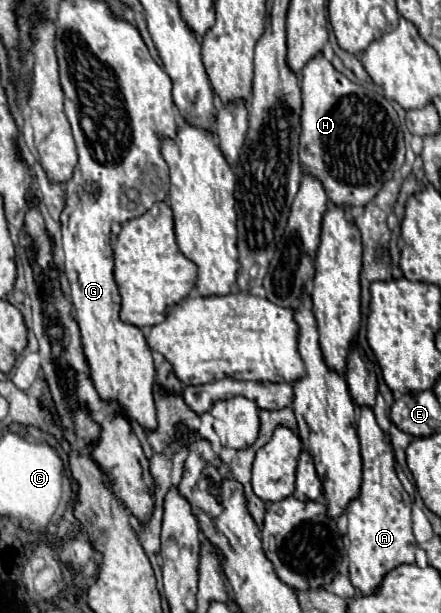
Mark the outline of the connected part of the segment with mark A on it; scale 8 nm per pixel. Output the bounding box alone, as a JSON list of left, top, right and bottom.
[348,407,416,593]

